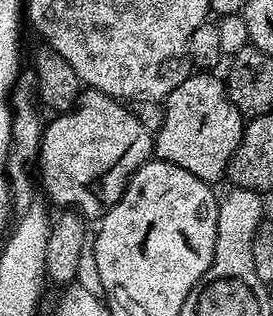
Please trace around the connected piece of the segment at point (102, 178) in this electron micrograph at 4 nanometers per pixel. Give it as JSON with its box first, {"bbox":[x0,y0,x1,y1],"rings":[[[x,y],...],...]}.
{"bbox":[37,90,149,221],"rings":[[[84,90],[78,103],[69,111],[56,114],[55,120],[43,128],[43,140],[39,143],[37,167],[43,174],[43,187],[47,195],[56,203],[56,208],[70,209],[91,221],[98,221],[107,214],[107,210],[123,196],[124,189],[131,176],[139,170],[144,162],[143,146],[148,146],[149,131],[139,124],[139,119],[130,111],[130,106],[120,100],[112,99],[110,95]]]}

